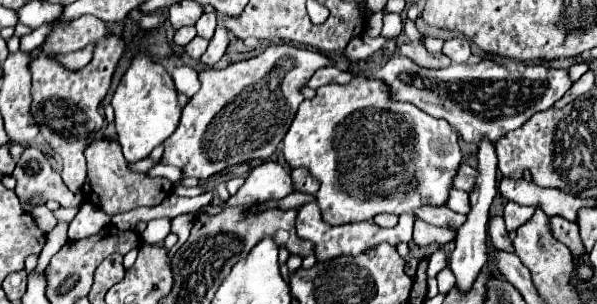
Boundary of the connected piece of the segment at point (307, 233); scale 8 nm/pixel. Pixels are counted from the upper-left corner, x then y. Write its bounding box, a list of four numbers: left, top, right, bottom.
[296,203,414,259]

